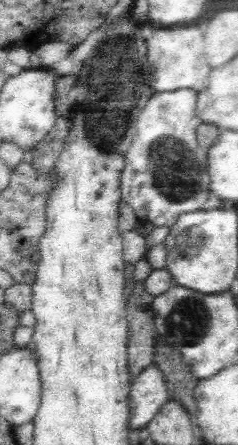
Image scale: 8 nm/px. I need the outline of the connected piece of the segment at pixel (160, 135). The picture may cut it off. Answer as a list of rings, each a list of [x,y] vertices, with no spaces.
[[[181,88],[175,91],[154,92],[137,118],[137,134],[125,152],[125,166],[119,178],[122,199],[133,208],[138,219],[145,219],[154,226],[168,226],[169,229],[184,212],[201,210],[207,202],[210,188],[208,170],[208,149],[198,143],[195,136],[201,119],[196,113],[198,91]]]

